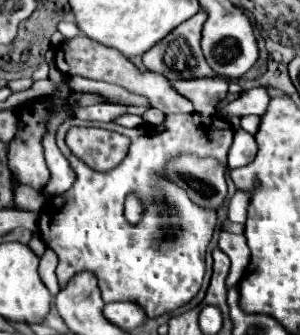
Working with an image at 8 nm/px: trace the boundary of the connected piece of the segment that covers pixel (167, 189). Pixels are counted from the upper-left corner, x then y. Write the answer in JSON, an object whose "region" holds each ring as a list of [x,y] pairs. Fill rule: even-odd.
{"region":[[[170,114],[156,128],[144,124],[131,129],[114,122],[70,118],[70,122],[64,122],[58,128],[56,140],[58,148],[78,174],[78,180],[66,194],[62,194],[62,200],[46,202],[44,212],[38,214],[38,230],[48,248],[58,256],[56,276],[60,286],[66,286],[74,274],[88,270],[98,276],[104,302],[134,302],[148,318],[158,318],[188,304],[202,286],[204,256],[214,234],[216,210],[200,208],[190,202],[182,188],[162,178],[162,166],[166,164],[166,158],[172,158],[174,154],[212,156],[226,164],[232,144],[232,126],[222,118],[218,124],[206,124],[206,118],[200,114]],[[72,126],[93,126],[120,132],[130,138],[130,152],[116,168],[98,172],[74,156],[66,146],[64,138]],[[128,192],[142,194],[142,204],[146,208],[142,222],[136,226],[128,224],[124,218],[124,198]],[[158,230],[168,234],[164,244],[170,250],[166,254],[150,240]]]}

